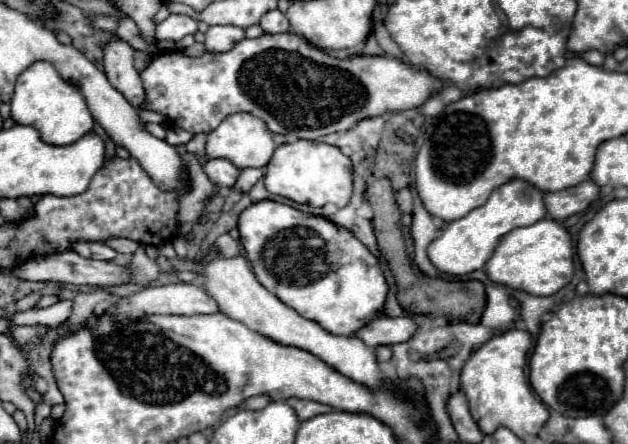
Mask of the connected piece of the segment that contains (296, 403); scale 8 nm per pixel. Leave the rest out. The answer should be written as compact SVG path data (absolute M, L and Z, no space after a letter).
M288 398L286 400L298 414L300 420L310 420L318 414L326 414L326 410L332 410L330 406L326 404L320 404L320 402L312 402L312 400L302 400L302 398Z

